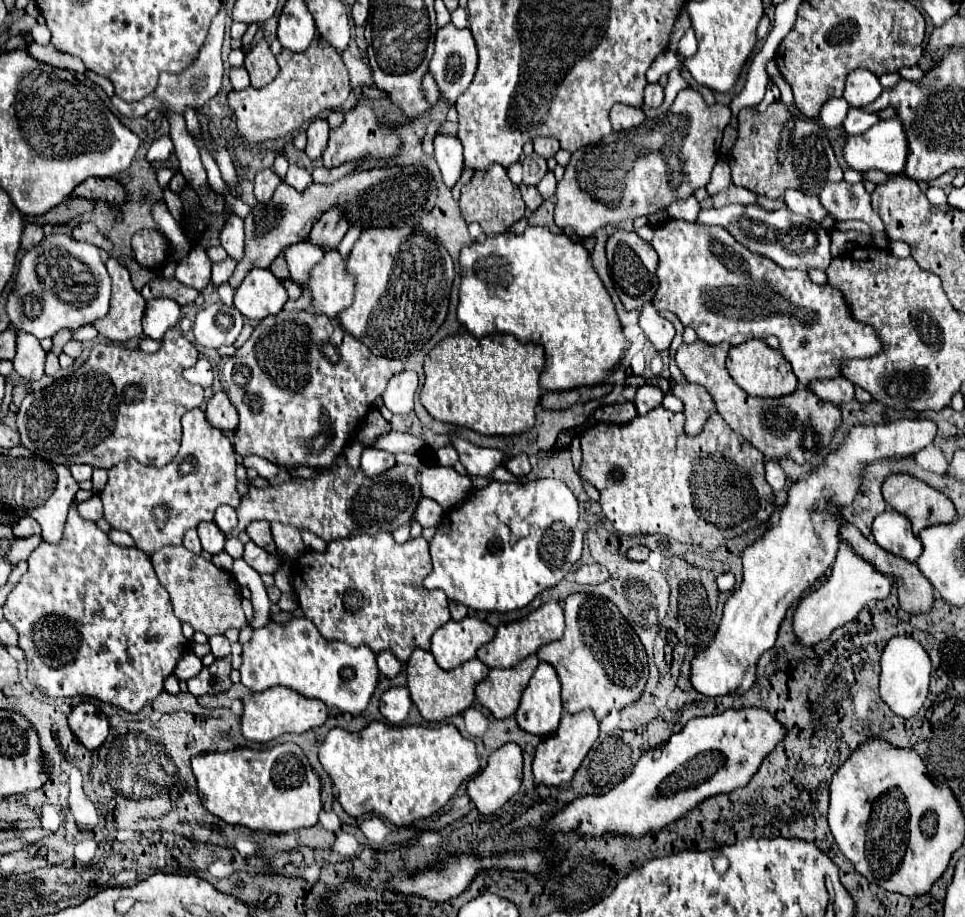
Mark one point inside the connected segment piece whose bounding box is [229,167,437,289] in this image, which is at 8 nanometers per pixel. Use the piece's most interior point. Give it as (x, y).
(391, 196)

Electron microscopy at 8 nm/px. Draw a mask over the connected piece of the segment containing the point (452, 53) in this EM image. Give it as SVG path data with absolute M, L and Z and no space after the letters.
M453 23L441 27L435 37L435 53L429 63L429 73L435 77L435 83L449 105L455 105L457 97L463 95L463 91L469 87L475 69L477 69L477 49L469 29L457 29Z

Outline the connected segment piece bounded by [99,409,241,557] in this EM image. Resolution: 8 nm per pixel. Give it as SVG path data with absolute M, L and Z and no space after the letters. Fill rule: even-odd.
M191 409L189 413L185 413L185 417L181 419L181 425L183 425L181 449L169 465L161 469L153 469L137 461L129 461L129 463L125 461L121 465L115 465L113 469L109 469L109 481L105 489L99 493L105 507L103 517L111 525L111 529L121 529L129 533L135 539L135 547L149 557L167 545L183 545L185 531L197 529L201 521L213 521L219 505L231 505L233 509L237 509L241 503L241 495L237 493L237 477L235 477L237 461L235 461L235 449L231 439L221 429L211 427L201 409ZM183 463L193 465L189 473L181 473ZM157 507L163 507L165 513L155 513Z

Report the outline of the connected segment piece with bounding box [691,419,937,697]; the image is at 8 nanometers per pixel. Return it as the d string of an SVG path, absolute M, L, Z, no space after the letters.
M899 419L889 425L859 425L847 433L845 443L837 449L837 453L829 455L823 465L815 469L813 475L793 483L789 489L789 499L781 509L779 525L771 527L757 543L743 551L743 583L739 589L731 593L725 603L723 619L717 629L715 639L709 647L697 655L691 663L691 683L701 689L703 695L727 695L727 693L743 693L755 681L755 663L759 655L775 645L777 631L785 619L785 613L793 603L797 603L805 589L809 589L827 567L833 565L837 549L839 549L839 507L849 505L857 493L863 467L873 459L889 459L889 457L911 457L919 453L923 447L933 443L937 437L937 425L929 419Z

